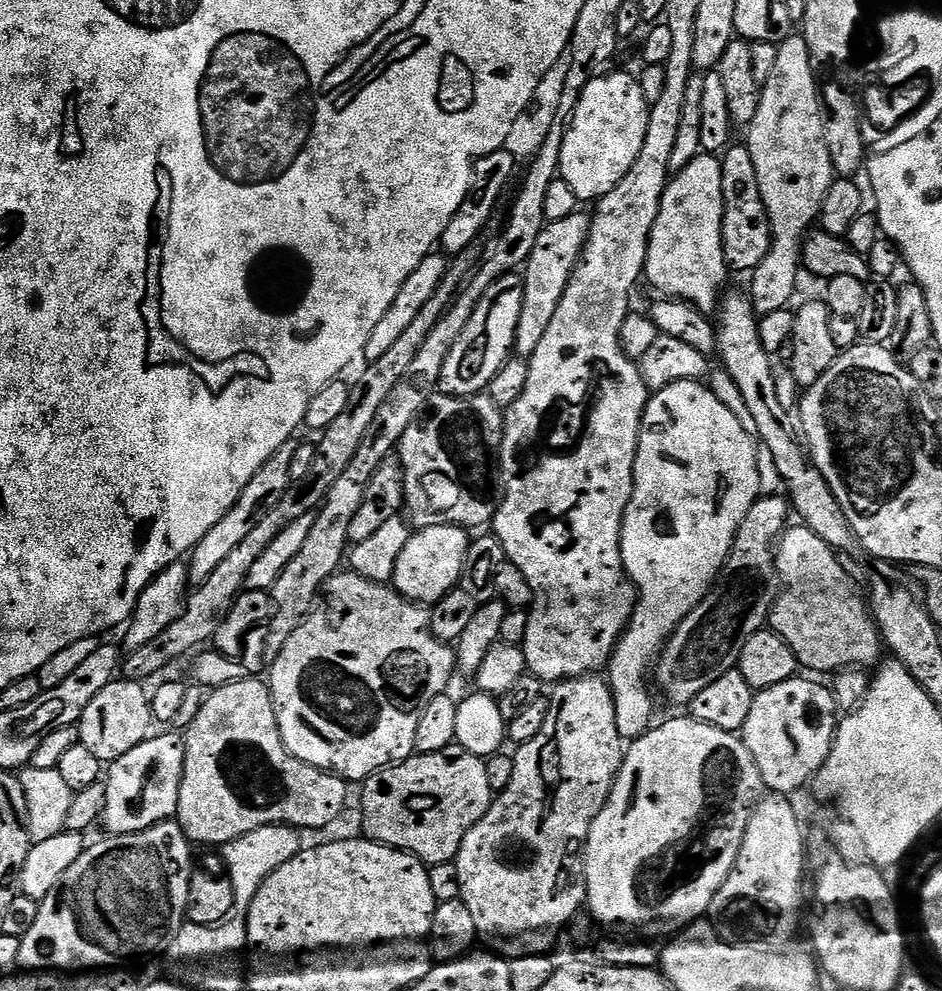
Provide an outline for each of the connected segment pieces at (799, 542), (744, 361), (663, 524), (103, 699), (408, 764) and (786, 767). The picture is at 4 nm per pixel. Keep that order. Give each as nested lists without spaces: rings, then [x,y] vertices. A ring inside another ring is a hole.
[[[789,527],[774,548],[776,574],[783,591],[772,606],[771,631],[792,647],[801,669],[836,674],[845,668],[875,665],[882,653],[880,634],[865,601],[856,597],[852,580],[840,565],[841,557],[818,534],[795,527]]]
[[[729,291],[718,305],[715,317],[716,350],[721,360],[723,371],[738,382],[738,390],[744,388],[773,388],[776,385],[773,357],[762,346],[760,337],[760,320],[752,308],[752,301],[747,295]]]
[[[698,380],[674,382],[649,399],[640,423],[632,497],[624,511],[620,531],[620,553],[628,578],[636,590],[636,608],[606,665],[606,679],[616,703],[618,734],[625,742],[644,735],[653,723],[652,692],[644,681],[648,667],[657,663],[664,645],[672,637],[672,631],[683,622],[686,614],[690,614],[690,610],[694,610],[694,606],[698,606],[698,602],[702,602],[702,598],[706,598],[712,585],[720,579],[738,534],[738,526],[742,526],[742,518],[746,518],[750,506],[754,506],[760,495],[756,441],[742,430],[738,418],[734,418],[718,398],[714,398],[707,383]]]
[[[116,678],[106,685],[102,694],[98,694],[84,708],[78,725],[80,743],[102,762],[111,762],[122,758],[126,750],[134,750],[143,740],[147,740],[153,731],[154,719],[150,703],[142,694],[142,689],[135,679]]]
[[[459,746],[441,752],[413,754],[403,764],[381,768],[363,781],[364,793],[360,796],[360,808],[364,811],[364,828],[377,844],[399,848],[424,861],[425,865],[451,864],[468,833],[490,810],[494,793],[486,778],[485,757],[475,756]]]
[[[793,678],[786,682],[778,682],[778,686],[761,688],[753,695],[750,715],[746,718],[742,729],[742,739],[746,750],[750,750],[750,758],[754,758],[754,766],[758,766],[758,774],[762,774],[765,789],[772,794],[793,794],[804,783],[811,781],[819,772],[820,767],[832,749],[834,735],[834,719],[828,712],[824,712],[811,722],[794,722],[800,708],[814,708],[816,688],[808,680]]]

